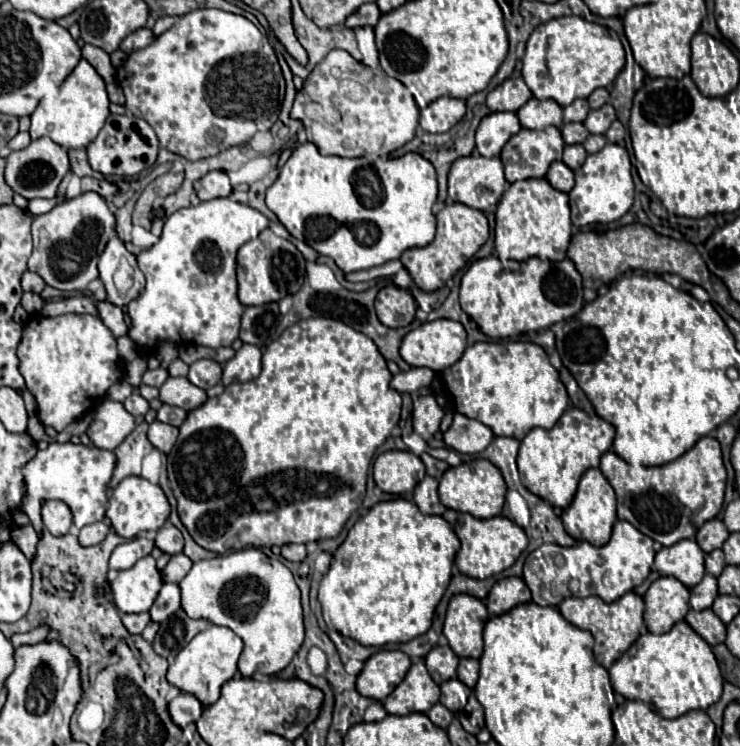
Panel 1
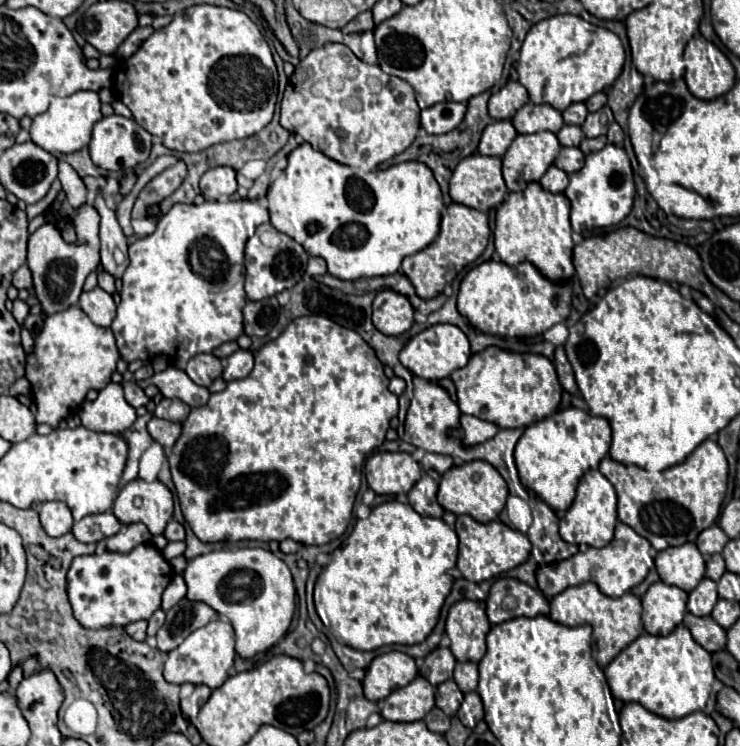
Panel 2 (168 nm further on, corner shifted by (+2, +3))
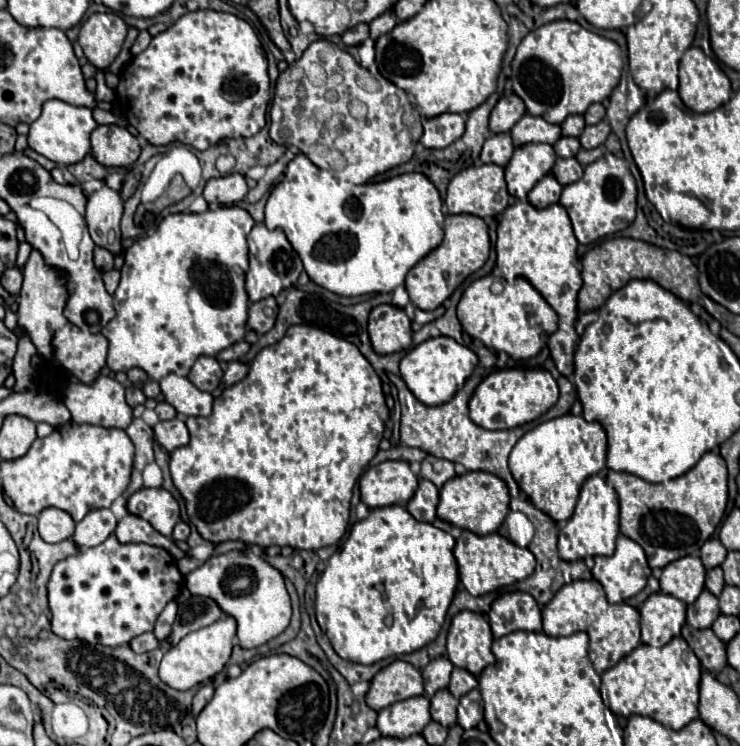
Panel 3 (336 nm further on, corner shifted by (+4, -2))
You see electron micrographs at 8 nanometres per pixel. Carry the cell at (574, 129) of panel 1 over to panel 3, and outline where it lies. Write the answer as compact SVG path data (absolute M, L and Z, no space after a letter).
M562 136L562 138L558 140L558 144L554 144L554 152L556 152L556 156L560 156L560 158L574 158L574 156L578 154L578 150L580 150L578 138Z

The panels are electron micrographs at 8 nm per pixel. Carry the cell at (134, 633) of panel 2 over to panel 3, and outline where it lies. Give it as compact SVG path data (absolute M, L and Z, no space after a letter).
M146 632L142 636L136 636L132 642L130 642L130 648L136 652L136 654L144 654L144 652L150 652L150 650L156 650L160 646L160 642L156 640L156 636L152 632Z

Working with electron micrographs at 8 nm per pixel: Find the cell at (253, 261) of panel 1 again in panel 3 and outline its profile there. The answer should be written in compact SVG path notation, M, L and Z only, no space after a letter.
M256 224L250 232L250 238L254 242L254 250L252 250L254 254L250 254L250 270L246 274L246 292L252 302L264 300L268 296L276 298L282 290L292 288L298 282L298 276L302 272L300 256L294 254L282 230L268 230L264 224Z

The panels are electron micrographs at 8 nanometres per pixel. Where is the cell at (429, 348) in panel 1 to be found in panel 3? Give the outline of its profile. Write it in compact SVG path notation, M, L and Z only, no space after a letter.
M438 336L438 338L428 338L416 348L412 348L400 362L400 376L410 388L410 392L426 406L440 406L452 400L452 396L464 386L464 382L472 376L474 368L478 364L478 356L458 344L456 340L448 336Z

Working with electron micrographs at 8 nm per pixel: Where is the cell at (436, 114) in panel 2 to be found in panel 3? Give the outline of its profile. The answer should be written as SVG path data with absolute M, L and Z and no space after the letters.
M442 114L436 118L426 118L420 144L424 148L446 148L458 138L462 138L464 128L466 120L460 114Z

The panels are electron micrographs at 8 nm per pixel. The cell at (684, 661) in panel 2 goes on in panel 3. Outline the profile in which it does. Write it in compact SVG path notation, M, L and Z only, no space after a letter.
M674 638L662 648L640 644L624 656L614 668L601 675L601 687L608 693L610 710L618 716L648 716L670 730L680 730L698 718L698 686L700 660L690 650L686 640Z

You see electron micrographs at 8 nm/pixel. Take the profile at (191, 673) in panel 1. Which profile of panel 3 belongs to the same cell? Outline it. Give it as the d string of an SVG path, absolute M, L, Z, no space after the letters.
M224 616L214 624L190 632L184 636L176 646L172 646L162 662L160 662L160 680L166 682L174 690L188 690L212 676L216 676L230 658L232 652L232 638L236 636L236 620L232 616Z

